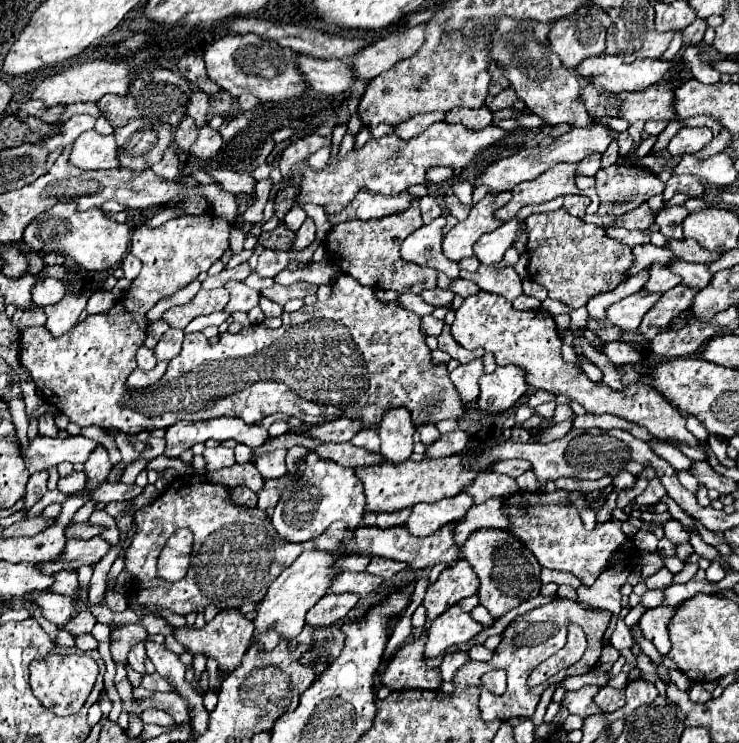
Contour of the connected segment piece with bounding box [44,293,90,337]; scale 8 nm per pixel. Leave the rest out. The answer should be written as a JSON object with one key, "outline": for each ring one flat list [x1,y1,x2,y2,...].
{"outline":[[90,293,66,295,60,303,46,305,44,313,48,317,48,321,46,321,48,333,54,337,60,337,66,331,70,331,78,323,78,315,84,311,88,297,90,297]]}

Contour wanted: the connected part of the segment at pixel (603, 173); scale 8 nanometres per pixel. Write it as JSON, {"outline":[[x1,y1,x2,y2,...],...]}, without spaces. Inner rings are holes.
{"outline":[[636,163,610,165,596,173,596,193,600,197,598,213,622,215,664,191,664,183]]}

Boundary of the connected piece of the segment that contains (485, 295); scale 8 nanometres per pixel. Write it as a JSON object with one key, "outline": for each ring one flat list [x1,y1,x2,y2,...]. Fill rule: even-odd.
{"outline":[[480,291,476,295,466,297,464,305,456,311,456,319,452,323,452,337,466,349,482,347,484,351,492,351,498,365,522,367,526,371,528,385,556,393,556,395,562,393,568,399,578,401,592,415,604,415,604,413,618,415,636,425,646,427,656,439,662,439,662,441,672,439,676,443,696,447,706,455,710,451,708,443,698,441,686,429,682,413,678,413,672,405,668,405,666,399,656,391,652,391,652,387,646,385,644,381,632,383,626,387,624,393,620,393,608,387,604,381,598,381,598,383,590,381,588,375,576,363,566,363,560,353,562,339,556,331,556,323,552,315,544,309,516,311,512,303,506,301,502,295]]}

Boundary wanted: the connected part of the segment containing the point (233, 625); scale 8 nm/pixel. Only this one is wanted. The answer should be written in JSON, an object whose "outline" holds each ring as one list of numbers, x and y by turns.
{"outline":[[222,609,210,623,206,623,204,629,194,629,194,627,180,627,176,629,176,641,184,645,184,649,190,655,206,655,218,661,218,667,222,673,232,673,240,663,242,657,250,645,250,637,254,633,254,623,248,621,238,609]]}

